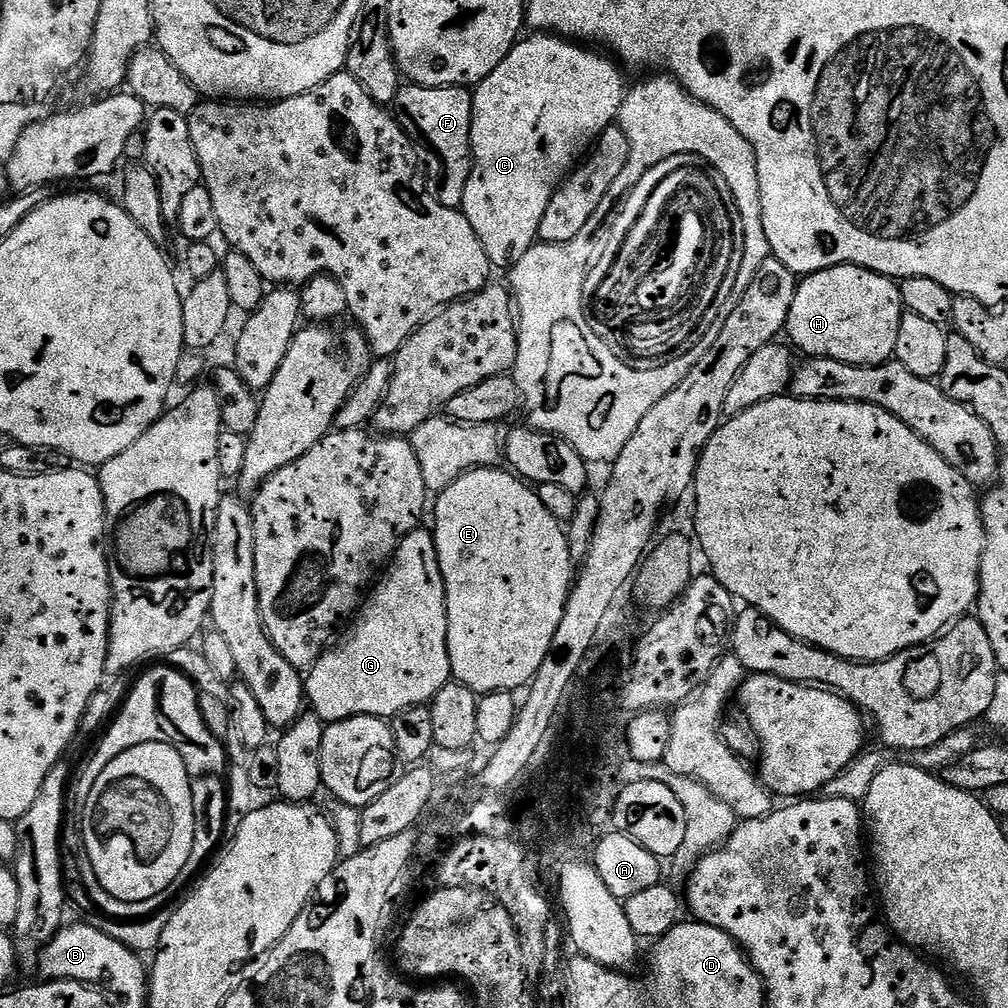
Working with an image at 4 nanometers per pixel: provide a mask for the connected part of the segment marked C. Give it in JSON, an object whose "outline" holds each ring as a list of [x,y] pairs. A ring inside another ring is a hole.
{"outline":[[[532,34],[529,40],[524,38],[517,42],[510,50],[510,54],[502,58],[500,65],[481,84],[475,85],[472,92],[472,173],[466,182],[462,211],[470,226],[474,226],[474,234],[478,234],[478,242],[482,242],[482,250],[486,250],[486,258],[490,258],[493,269],[511,269],[512,265],[518,262],[518,258],[522,258],[522,254],[526,254],[526,250],[530,250],[533,244],[537,243],[542,226],[542,214],[546,214],[546,206],[550,206],[550,198],[554,198],[560,185],[577,167],[581,157],[595,145],[597,138],[605,130],[613,127],[614,121],[619,117],[620,107],[626,95],[626,83],[624,84],[619,72],[621,69],[615,59],[599,51],[591,52],[588,48],[591,47],[581,46],[555,34]]]}

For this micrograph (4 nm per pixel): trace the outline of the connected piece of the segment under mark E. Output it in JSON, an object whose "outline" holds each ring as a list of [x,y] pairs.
{"outline":[[[500,466],[491,468],[474,468],[462,474],[446,490],[435,497],[436,500],[436,549],[438,550],[438,566],[442,570],[442,582],[446,594],[446,610],[448,611],[448,657],[452,667],[452,680],[466,686],[480,696],[488,696],[491,692],[515,693],[516,688],[527,689],[538,674],[542,662],[546,662],[546,654],[550,650],[550,642],[554,642],[554,630],[558,630],[558,622],[562,622],[562,614],[566,610],[568,591],[574,579],[574,561],[572,548],[568,544],[565,525],[546,506],[542,506],[542,498],[538,498],[536,488],[521,477]]]}

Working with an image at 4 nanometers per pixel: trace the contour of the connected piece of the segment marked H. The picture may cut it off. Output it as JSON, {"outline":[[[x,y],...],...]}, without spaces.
{"outline":[[[839,264],[833,268],[812,272],[797,283],[796,293],[794,294],[794,306],[790,306],[790,314],[788,315],[786,336],[789,336],[787,339],[790,341],[791,347],[796,350],[801,348],[804,351],[803,355],[808,358],[825,356],[826,358],[834,358],[838,362],[846,362],[847,364],[887,364],[889,360],[895,357],[896,343],[898,342],[898,326],[905,311],[904,303],[900,300],[900,285],[893,277],[871,272],[857,264]]]}

